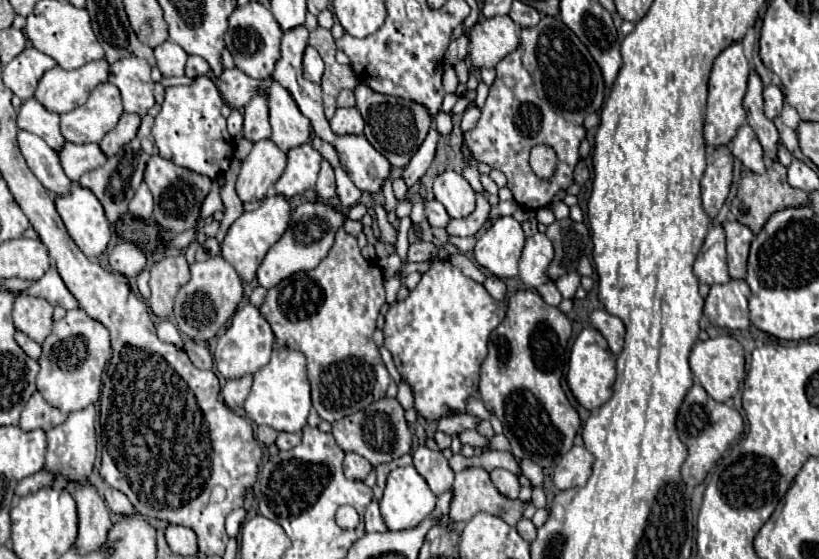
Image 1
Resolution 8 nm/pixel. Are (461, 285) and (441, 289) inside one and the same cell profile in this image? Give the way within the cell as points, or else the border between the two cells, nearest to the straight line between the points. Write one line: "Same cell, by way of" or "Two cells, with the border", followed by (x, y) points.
Same cell, by way of (450, 284)

